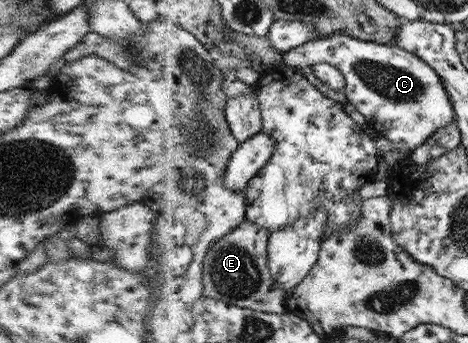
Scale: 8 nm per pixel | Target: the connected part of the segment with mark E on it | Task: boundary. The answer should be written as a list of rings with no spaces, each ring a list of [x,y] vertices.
[[[246,219],[240,224],[240,227],[232,230],[222,239],[216,240],[212,244],[211,250],[207,253],[205,261],[205,296],[265,313],[288,313],[290,311],[288,306],[289,293],[275,278],[271,270],[269,257],[271,234],[271,231],[264,226]]]

